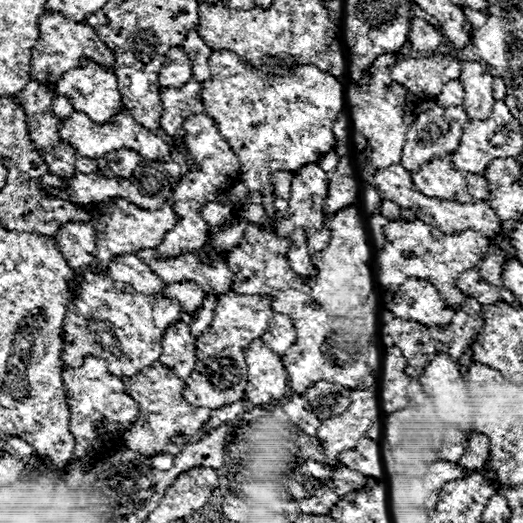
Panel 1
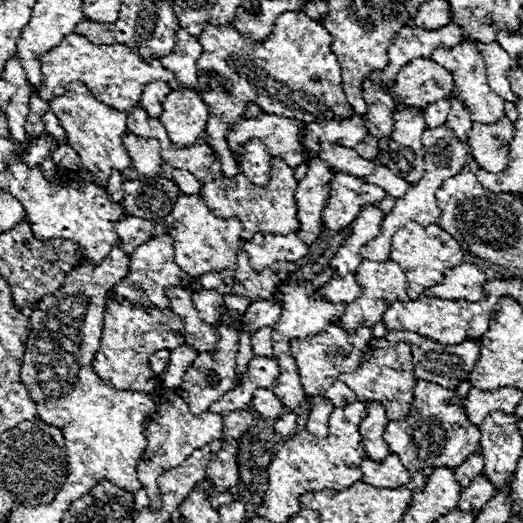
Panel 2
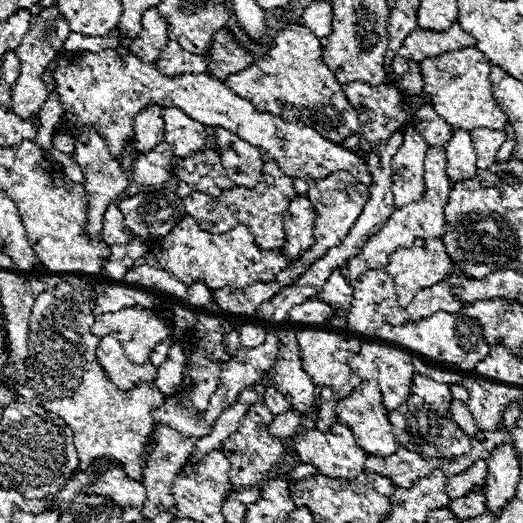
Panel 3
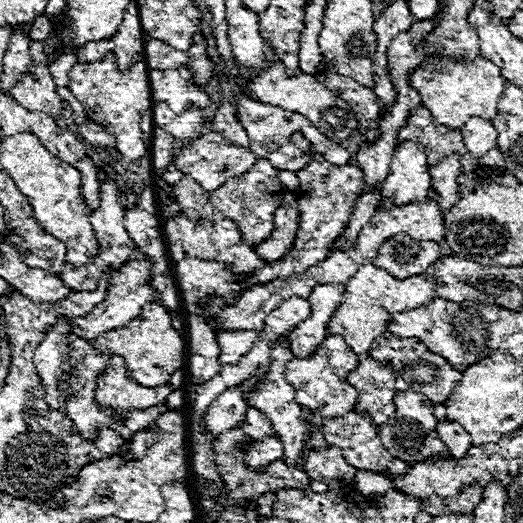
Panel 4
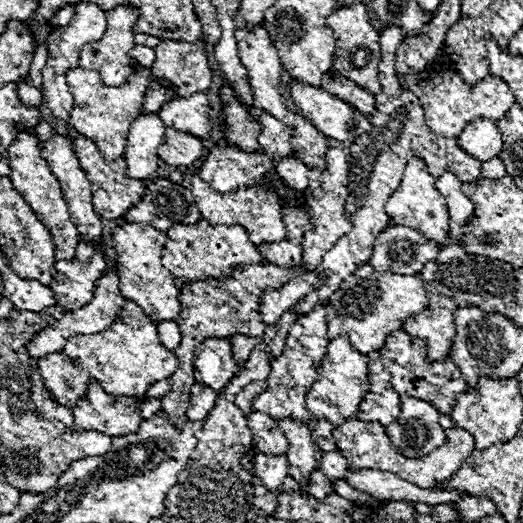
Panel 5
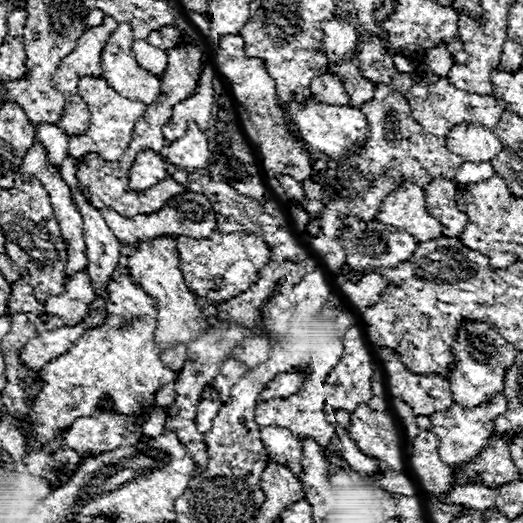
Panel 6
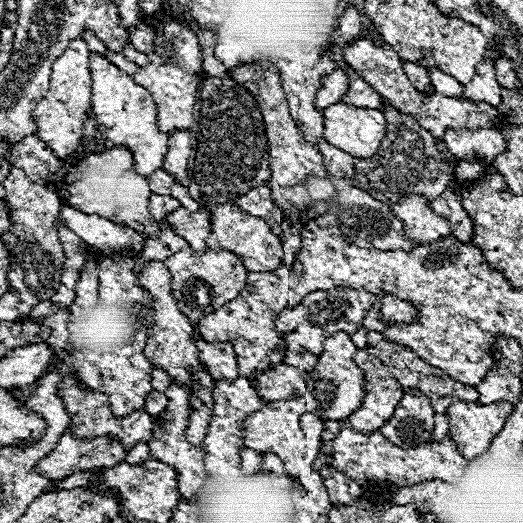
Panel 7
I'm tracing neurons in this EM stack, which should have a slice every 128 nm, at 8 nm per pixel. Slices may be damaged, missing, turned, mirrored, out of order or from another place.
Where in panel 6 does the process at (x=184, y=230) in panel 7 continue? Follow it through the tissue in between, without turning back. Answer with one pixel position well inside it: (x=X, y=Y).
(x=175, y=219)

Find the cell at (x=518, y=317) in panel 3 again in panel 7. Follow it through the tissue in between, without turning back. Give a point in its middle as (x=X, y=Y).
(x=504, y=383)

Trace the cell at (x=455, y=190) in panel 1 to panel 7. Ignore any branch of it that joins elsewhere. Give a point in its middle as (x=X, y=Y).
(x=515, y=233)

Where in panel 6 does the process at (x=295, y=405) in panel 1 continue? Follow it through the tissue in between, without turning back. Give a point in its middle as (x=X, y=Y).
(x=281, y=487)

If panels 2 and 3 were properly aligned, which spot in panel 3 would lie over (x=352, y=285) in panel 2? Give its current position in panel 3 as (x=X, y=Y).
(x=349, y=299)

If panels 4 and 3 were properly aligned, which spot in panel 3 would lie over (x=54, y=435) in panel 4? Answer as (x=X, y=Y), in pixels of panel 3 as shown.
(x=48, y=425)

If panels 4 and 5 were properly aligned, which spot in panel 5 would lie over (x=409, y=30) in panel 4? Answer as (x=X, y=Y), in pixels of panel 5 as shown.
(x=416, y=29)

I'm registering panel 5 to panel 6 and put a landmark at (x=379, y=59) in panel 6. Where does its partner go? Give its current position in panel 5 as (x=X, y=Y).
(x=386, y=65)

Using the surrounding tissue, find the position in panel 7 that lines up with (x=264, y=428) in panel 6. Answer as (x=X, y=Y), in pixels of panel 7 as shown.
(x=253, y=435)

